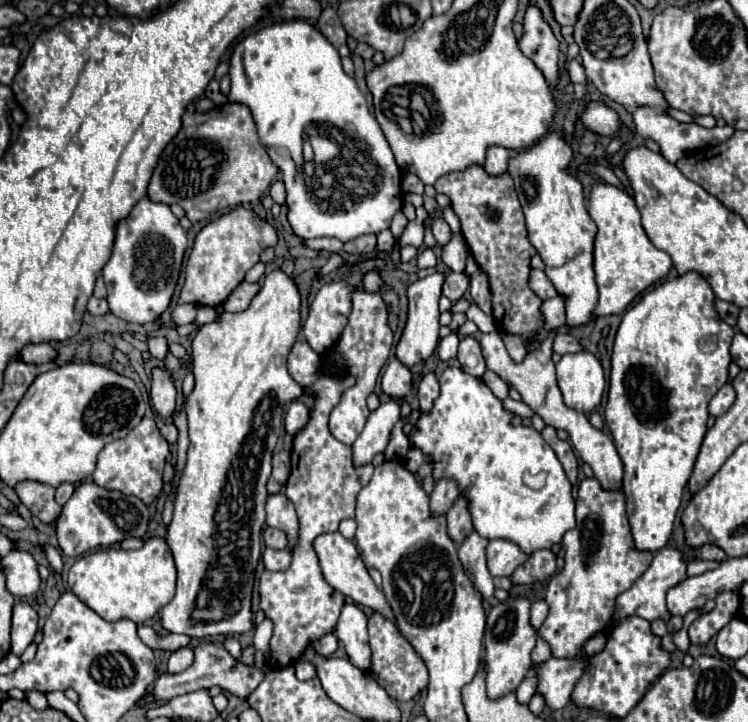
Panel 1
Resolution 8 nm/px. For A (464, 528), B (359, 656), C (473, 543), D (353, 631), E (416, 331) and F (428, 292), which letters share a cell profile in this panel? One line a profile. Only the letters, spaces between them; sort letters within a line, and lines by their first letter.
A
B D
C
E F

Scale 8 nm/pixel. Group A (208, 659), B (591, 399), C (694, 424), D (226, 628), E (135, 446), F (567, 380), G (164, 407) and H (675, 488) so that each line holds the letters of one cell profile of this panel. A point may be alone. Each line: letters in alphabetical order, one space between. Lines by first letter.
A
B F
C H
D
E
G

